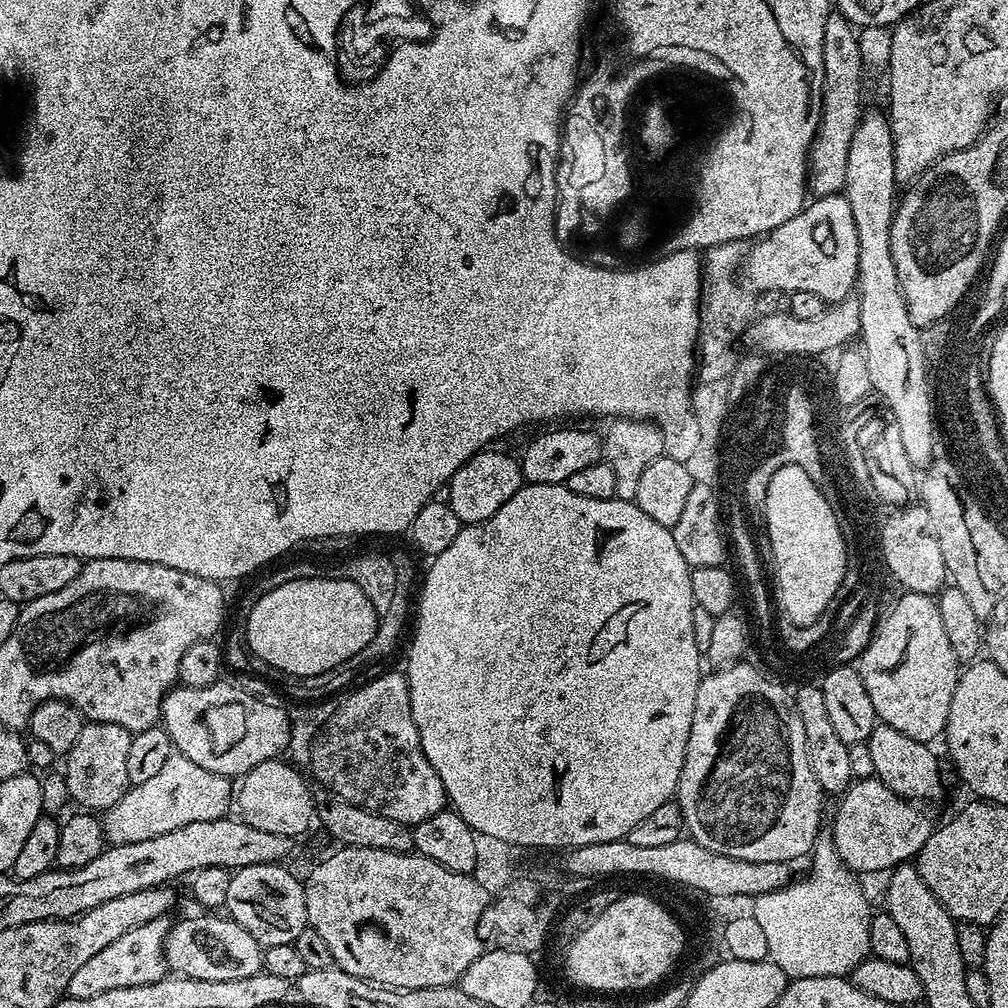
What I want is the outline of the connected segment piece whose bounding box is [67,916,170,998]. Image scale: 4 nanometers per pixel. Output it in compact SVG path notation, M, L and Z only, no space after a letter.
M168 916L154 918L154 922L146 922L144 926L138 926L138 930L130 930L130 934L122 934L122 938L117 938L106 946L106 950L98 950L90 962L75 971L68 983L67 995L71 998L94 998L94 994L106 994L106 990L122 990L130 986L144 986L146 982L158 982L166 975L166 965L164 962L164 939L168 936L170 920Z

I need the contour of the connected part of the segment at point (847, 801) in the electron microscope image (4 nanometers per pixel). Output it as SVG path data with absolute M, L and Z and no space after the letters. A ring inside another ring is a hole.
M869 778L856 780L848 785L839 797L840 805L836 808L836 817L832 820L832 836L830 842L835 846L838 858L842 858L845 866L857 874L863 872L887 873L898 864L907 864L926 846L926 838L930 838L934 821L923 812L923 807L913 801L894 794L881 780Z

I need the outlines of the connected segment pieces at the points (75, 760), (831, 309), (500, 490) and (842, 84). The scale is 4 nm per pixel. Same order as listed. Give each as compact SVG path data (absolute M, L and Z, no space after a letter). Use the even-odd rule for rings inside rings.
M93 720L84 723L82 734L78 734L74 746L66 753L65 760L68 761L64 764L64 784L69 794L80 803L81 809L107 810L115 806L128 791L130 785L126 761L130 755L132 737L133 733L110 722Z
M855 295L847 296L844 300L837 300L831 306L825 307L818 318L794 318L787 310L772 312L769 316L761 315L752 321L747 333L747 340L757 348L777 353L781 358L788 356L820 356L823 352L835 353L845 346L851 345L860 334L860 301ZM836 348L836 349L835 349Z
M485 450L471 456L446 485L446 503L454 514L458 514L461 525L486 522L498 514L498 510L502 510L502 506L506 506L506 502L510 502L510 498L514 498L517 490L526 483L515 455L512 457L508 452L492 451L496 450Z
M831 11L826 18L826 30L822 30L822 110L820 125L816 131L816 141L808 154L807 191L813 197L834 196L844 191L846 182L846 160L850 158L850 142L854 142L854 130L862 115L860 99L864 96L866 75L863 68L862 51L859 50L857 29L838 11Z

